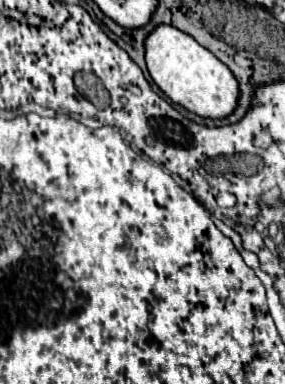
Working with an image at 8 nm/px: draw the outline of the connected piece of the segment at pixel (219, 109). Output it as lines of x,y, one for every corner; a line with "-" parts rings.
169,24
155,26
145,38
145,62
153,82
171,102
181,104
203,118
223,118
233,112
239,92
235,76
207,48
197,44
193,36
179,28

